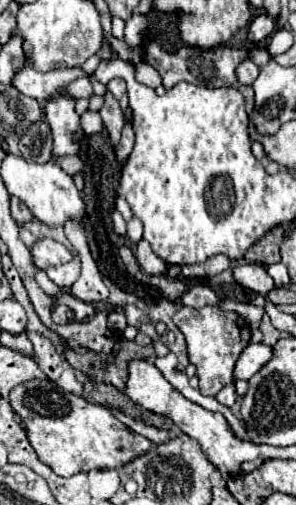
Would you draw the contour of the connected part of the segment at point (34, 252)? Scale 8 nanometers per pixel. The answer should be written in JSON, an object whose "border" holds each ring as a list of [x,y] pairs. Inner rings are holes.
{"border":[[[37,239],[29,251],[37,269],[49,269],[53,265],[67,263],[73,257],[67,247],[53,239]]]}

